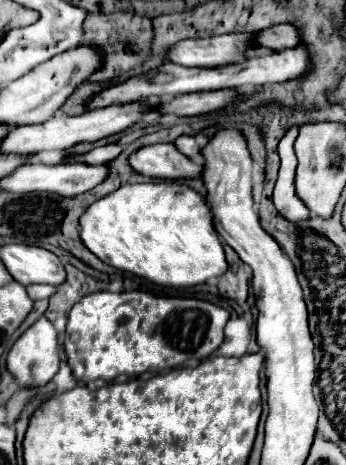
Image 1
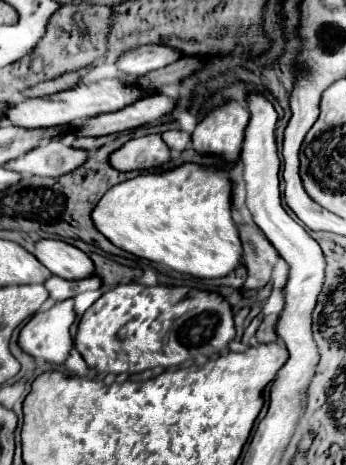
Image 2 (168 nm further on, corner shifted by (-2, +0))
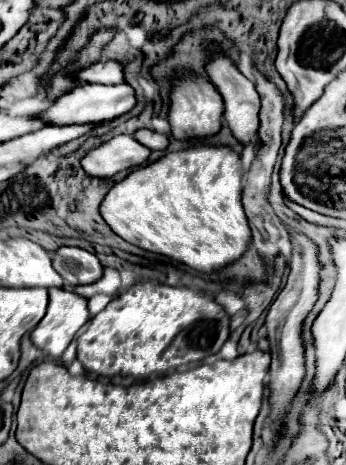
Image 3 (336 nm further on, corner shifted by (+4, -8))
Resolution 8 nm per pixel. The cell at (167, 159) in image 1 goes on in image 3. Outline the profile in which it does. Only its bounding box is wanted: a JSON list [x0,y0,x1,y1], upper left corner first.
[80,134,150,178]

